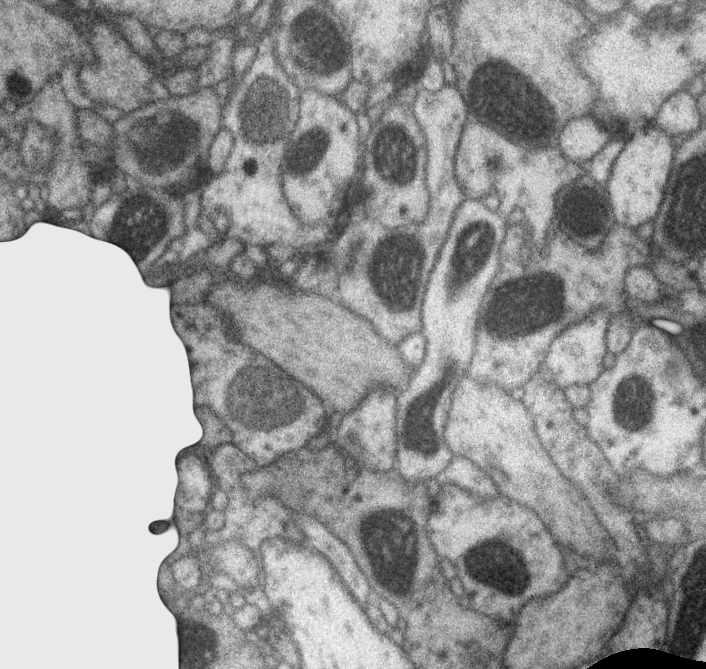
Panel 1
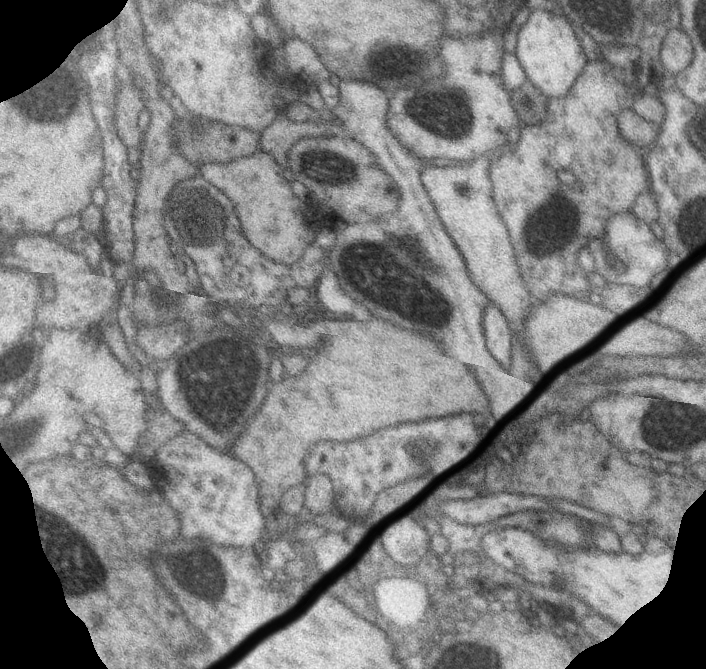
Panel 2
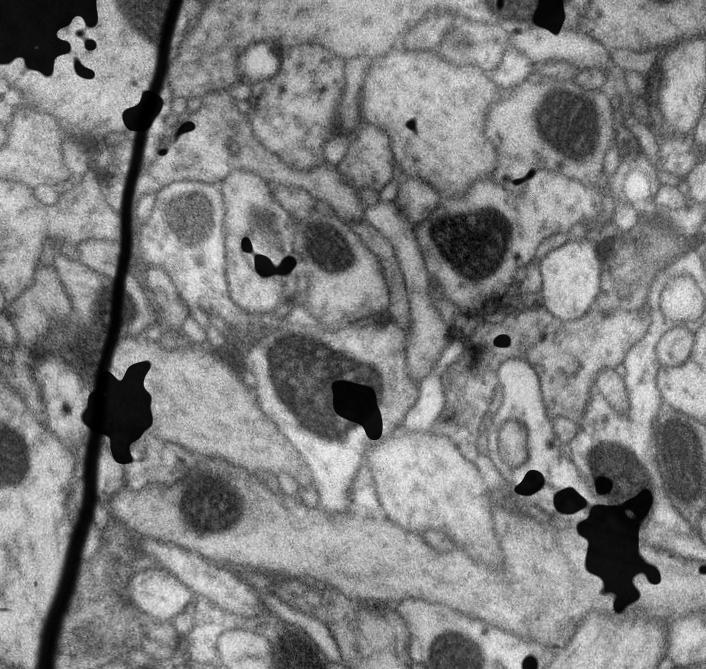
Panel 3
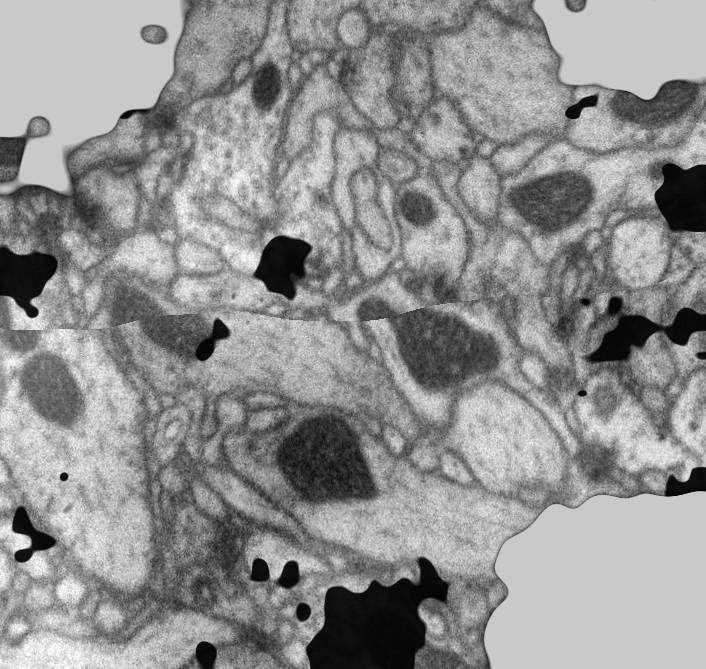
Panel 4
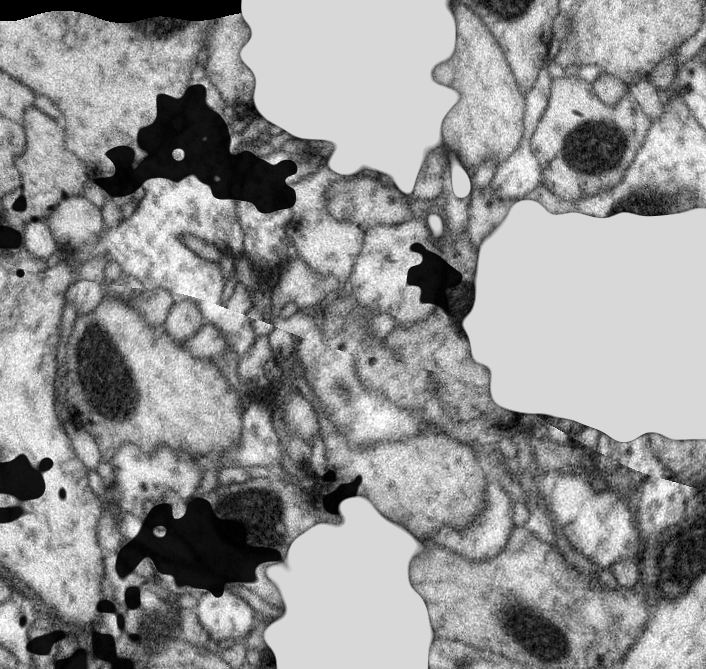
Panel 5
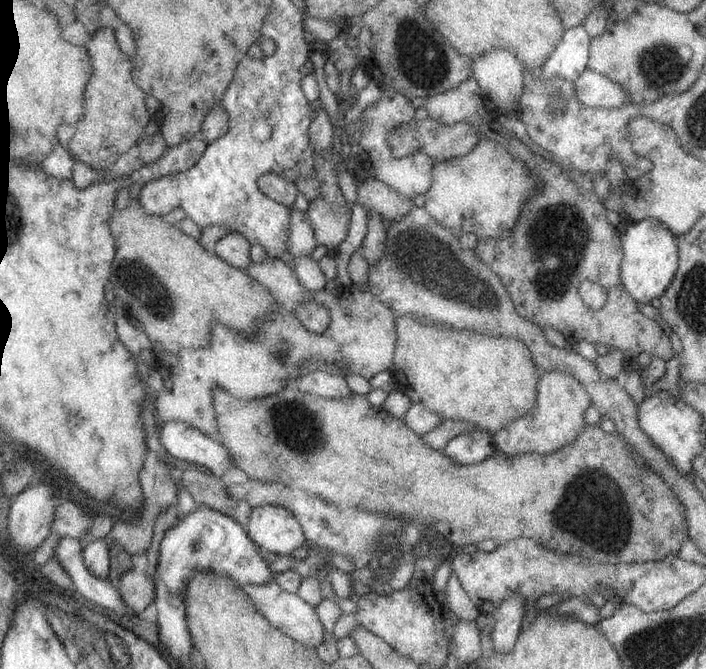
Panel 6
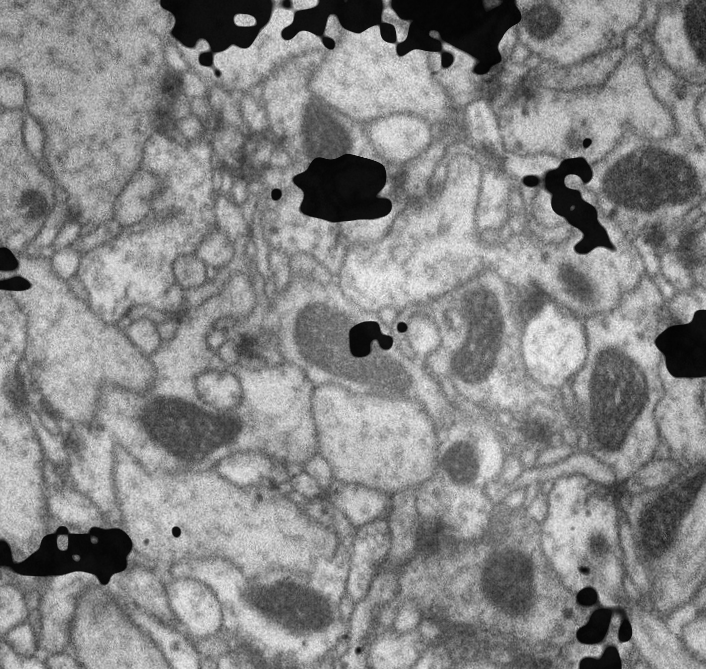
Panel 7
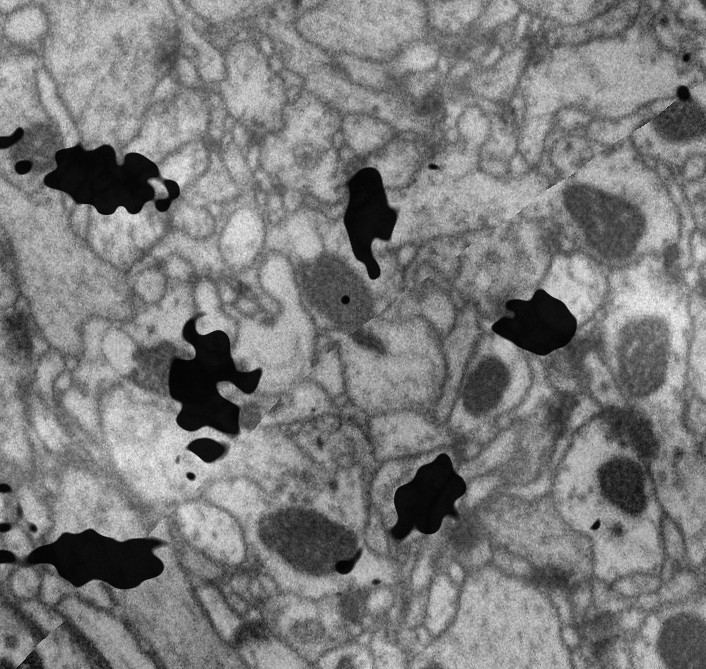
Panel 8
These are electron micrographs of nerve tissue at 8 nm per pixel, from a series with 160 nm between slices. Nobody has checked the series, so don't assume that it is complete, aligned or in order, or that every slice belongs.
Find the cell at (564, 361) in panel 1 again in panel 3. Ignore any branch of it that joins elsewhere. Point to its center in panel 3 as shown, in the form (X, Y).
(520, 398)

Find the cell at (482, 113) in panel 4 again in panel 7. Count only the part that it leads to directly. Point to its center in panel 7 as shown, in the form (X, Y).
(378, 68)

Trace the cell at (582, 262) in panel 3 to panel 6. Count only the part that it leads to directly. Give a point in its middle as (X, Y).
(649, 260)

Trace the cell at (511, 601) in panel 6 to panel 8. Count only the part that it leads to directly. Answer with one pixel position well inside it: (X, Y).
(441, 605)

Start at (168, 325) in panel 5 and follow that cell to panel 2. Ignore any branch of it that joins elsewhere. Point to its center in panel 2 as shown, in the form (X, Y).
(160, 342)

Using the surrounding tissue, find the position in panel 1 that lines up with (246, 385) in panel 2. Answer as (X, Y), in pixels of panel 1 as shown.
(161, 240)

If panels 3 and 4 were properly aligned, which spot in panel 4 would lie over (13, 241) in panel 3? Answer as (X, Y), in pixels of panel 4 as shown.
(105, 230)

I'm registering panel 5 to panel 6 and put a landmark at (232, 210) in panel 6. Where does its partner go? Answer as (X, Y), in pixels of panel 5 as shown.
(162, 268)

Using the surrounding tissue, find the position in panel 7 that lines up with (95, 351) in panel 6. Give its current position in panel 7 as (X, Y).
(13, 438)

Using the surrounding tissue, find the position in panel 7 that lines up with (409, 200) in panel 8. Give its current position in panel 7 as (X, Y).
(398, 247)

